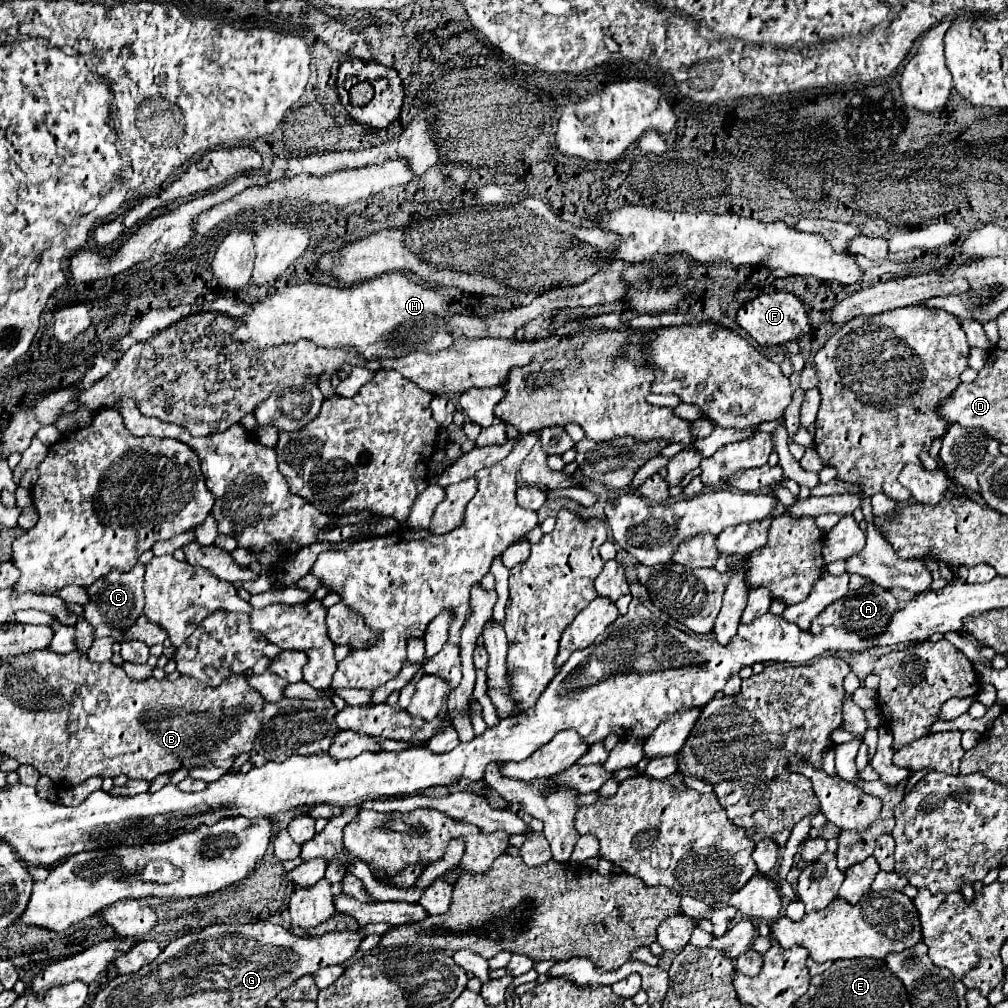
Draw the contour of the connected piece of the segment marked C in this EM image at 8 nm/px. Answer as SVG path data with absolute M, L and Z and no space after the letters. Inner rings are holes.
M137 563L135 569L131 569L129 573L111 571L107 577L101 577L99 581L95 581L95 585L87 587L87 593L91 593L91 601L83 605L83 617L91 625L107 623L109 627L115 627L115 629L131 627L137 621L137 617L143 613L143 605L145 605L143 573L145 573L145 567Z

